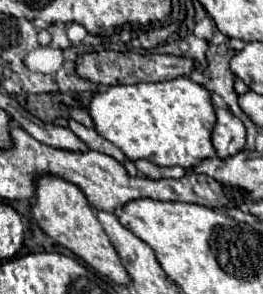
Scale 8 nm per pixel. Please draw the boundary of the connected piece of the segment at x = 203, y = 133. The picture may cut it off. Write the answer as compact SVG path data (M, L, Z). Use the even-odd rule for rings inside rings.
M187 76L155 84L109 86L105 92L97 92L91 98L89 114L95 130L129 160L143 158L157 166L181 166L191 170L203 158L215 156L211 144L211 128L215 124L211 94Z

